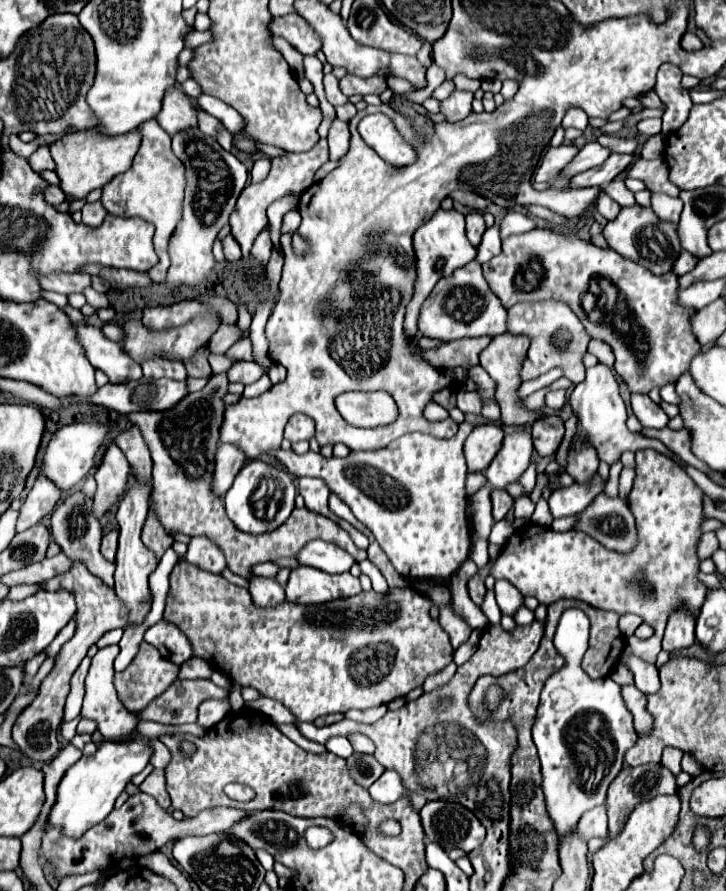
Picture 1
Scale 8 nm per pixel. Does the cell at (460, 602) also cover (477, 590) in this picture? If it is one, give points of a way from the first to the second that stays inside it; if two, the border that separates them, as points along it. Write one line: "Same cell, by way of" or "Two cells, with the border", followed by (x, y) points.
Two cells, with the border (479, 570), (469, 580), (467, 588), (471, 600), (477, 606), (480, 606)

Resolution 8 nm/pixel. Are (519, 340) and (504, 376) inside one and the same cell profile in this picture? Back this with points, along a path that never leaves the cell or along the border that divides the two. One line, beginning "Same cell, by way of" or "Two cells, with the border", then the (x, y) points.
Same cell, by way of (506, 356)

